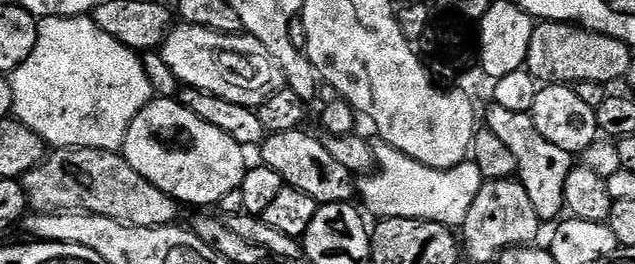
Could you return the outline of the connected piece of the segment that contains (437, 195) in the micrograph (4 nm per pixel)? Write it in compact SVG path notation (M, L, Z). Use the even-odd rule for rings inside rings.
M383 141L377 142L372 152L378 170L365 174L361 183L359 180L358 199L360 195L363 210L369 216L376 215L377 220L425 219L459 228L466 221L466 213L470 213L470 205L474 205L474 197L478 197L478 189L486 182L478 165L471 161L439 171L406 157L406 153Z

